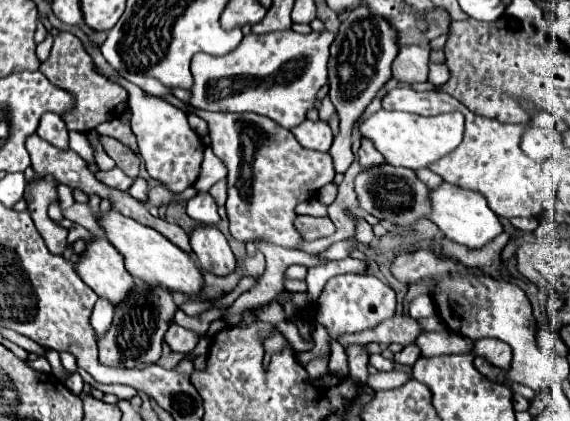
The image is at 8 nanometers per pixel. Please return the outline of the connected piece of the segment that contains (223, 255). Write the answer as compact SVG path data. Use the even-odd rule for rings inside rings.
M197 227L191 233L191 247L199 259L203 271L213 273L217 277L227 277L235 271L237 259L225 239L225 235L217 227Z

